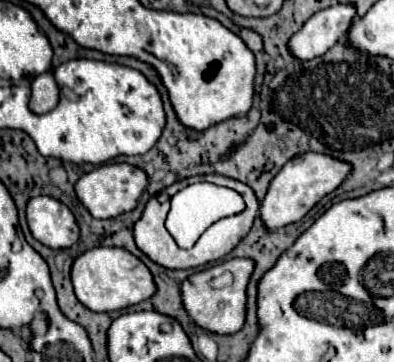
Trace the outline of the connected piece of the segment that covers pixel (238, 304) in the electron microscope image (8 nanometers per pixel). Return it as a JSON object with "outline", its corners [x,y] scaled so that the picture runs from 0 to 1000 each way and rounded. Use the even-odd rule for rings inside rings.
{"outline":[[[581,715],[571,727],[536,738],[536,743],[480,760],[459,782],[459,831],[464,831],[464,848],[480,865],[485,887],[500,903],[536,914],[536,920],[551,920],[551,925],[602,920],[622,892],[622,798],[627,798],[627,776],[632,776],[637,754],[642,754],[637,715]],[[571,749],[581,749],[591,760],[591,782],[581,793],[566,793],[566,798],[536,798],[530,776],[541,765],[556,765]]]}

